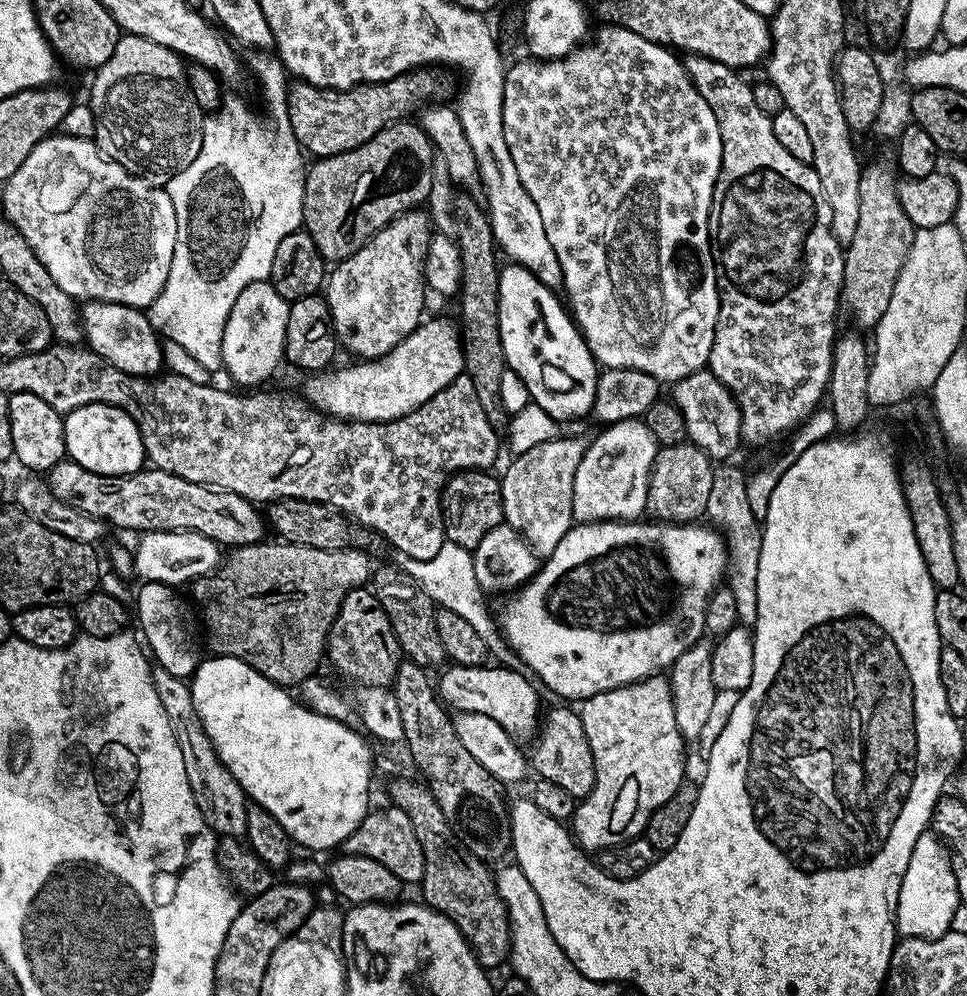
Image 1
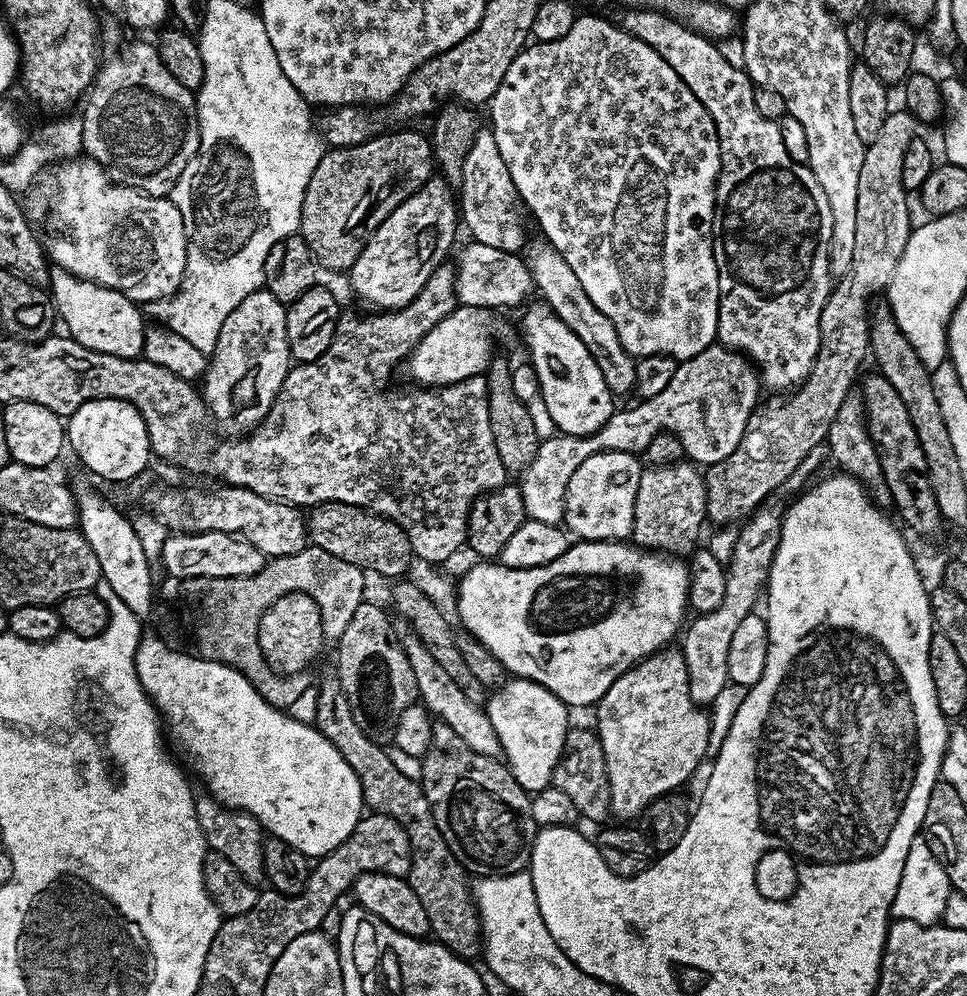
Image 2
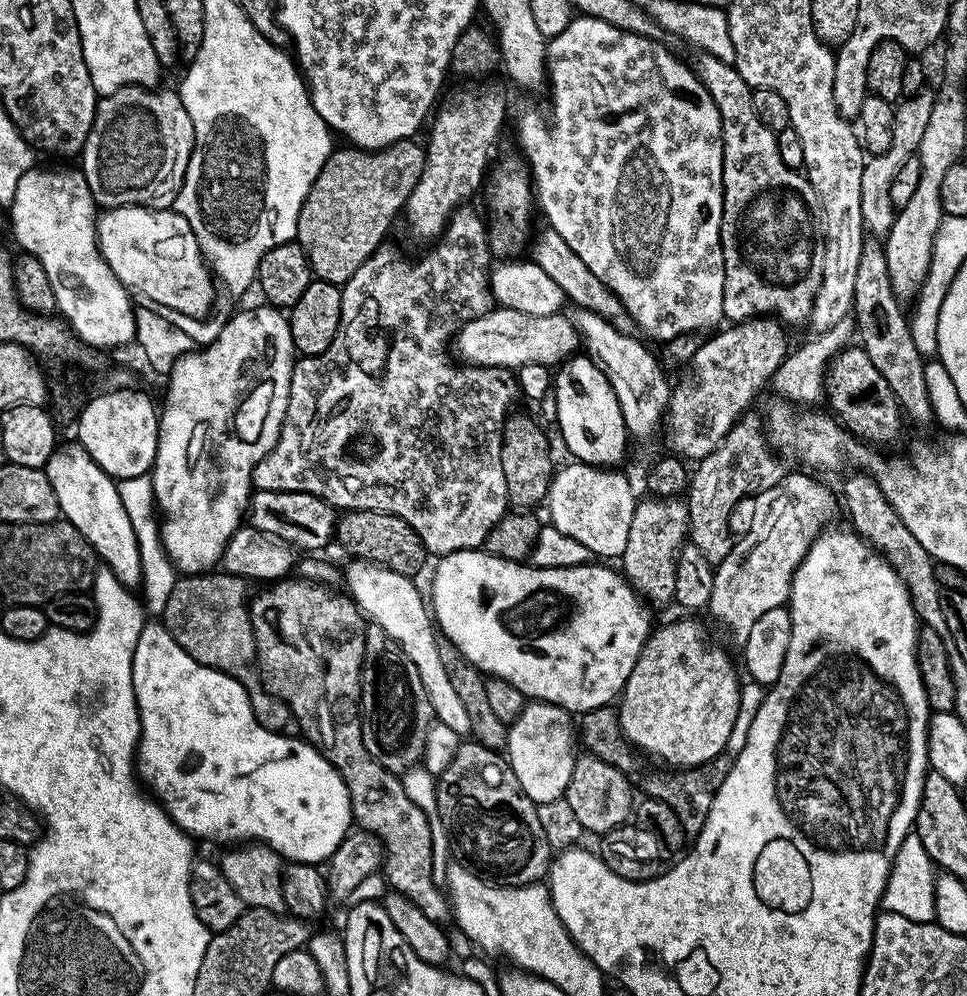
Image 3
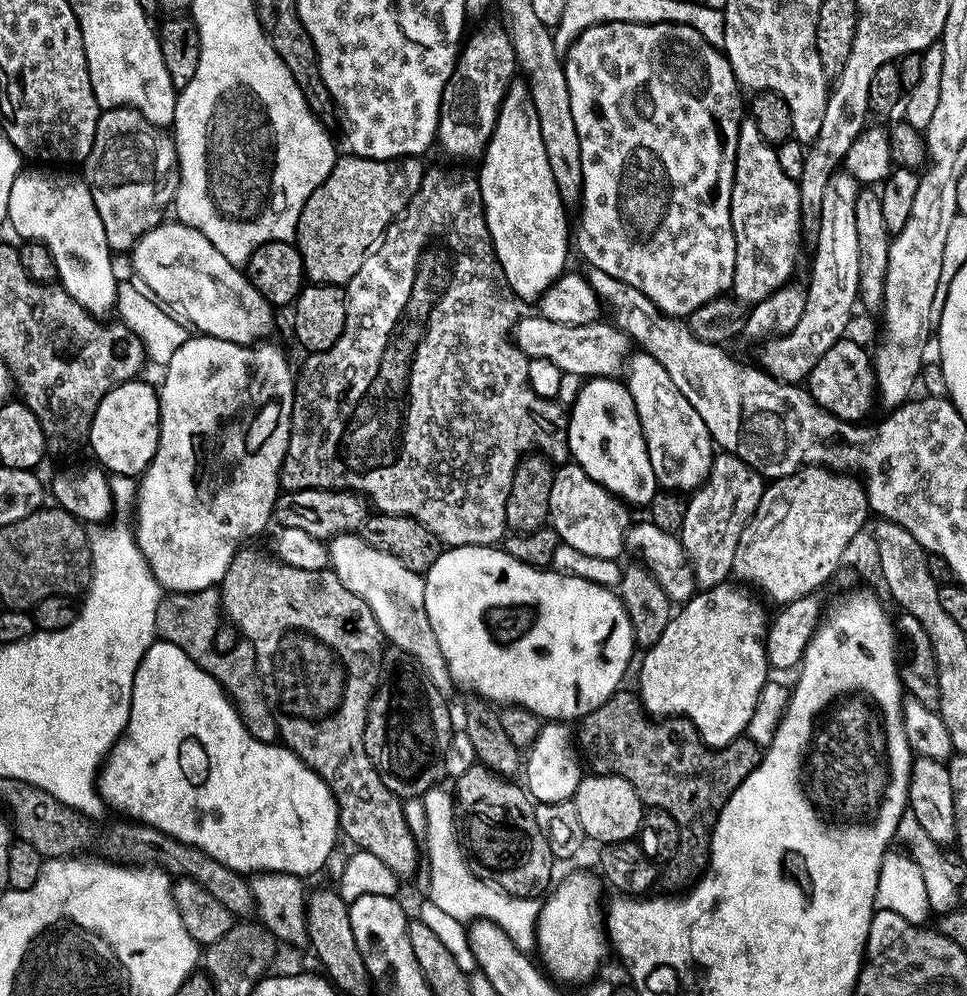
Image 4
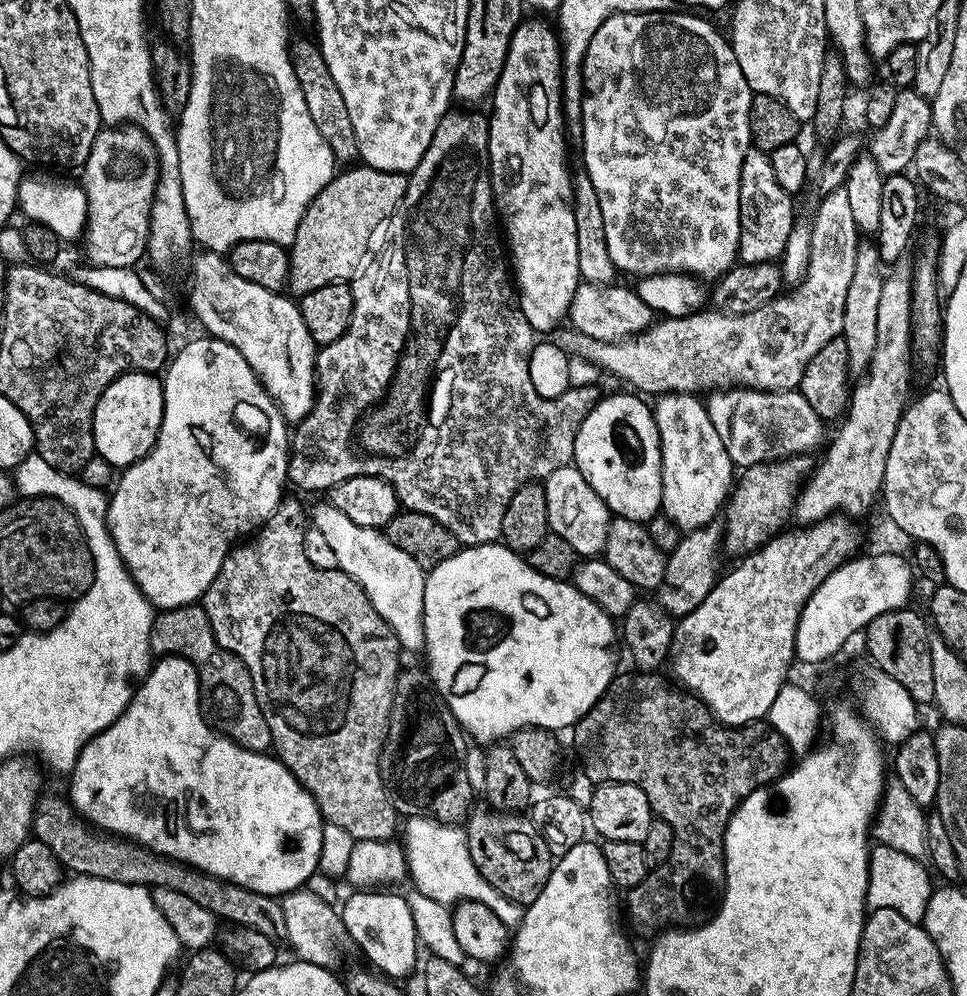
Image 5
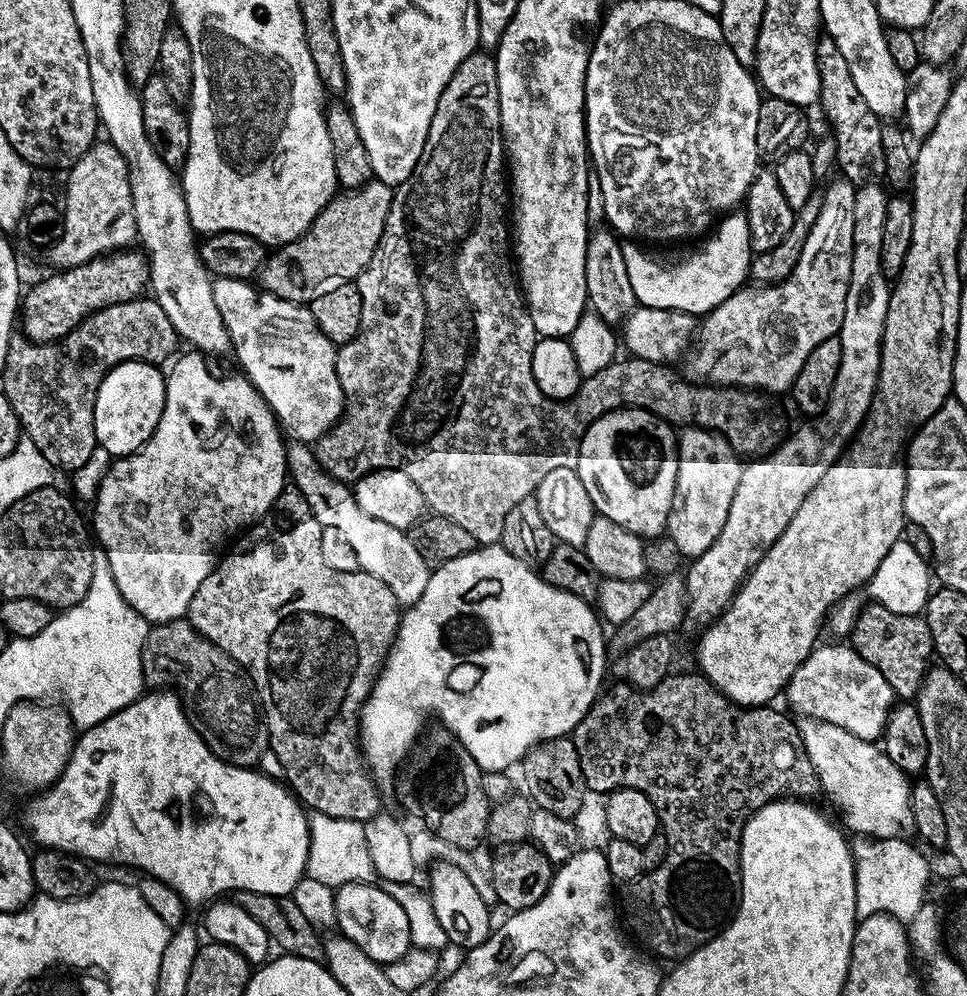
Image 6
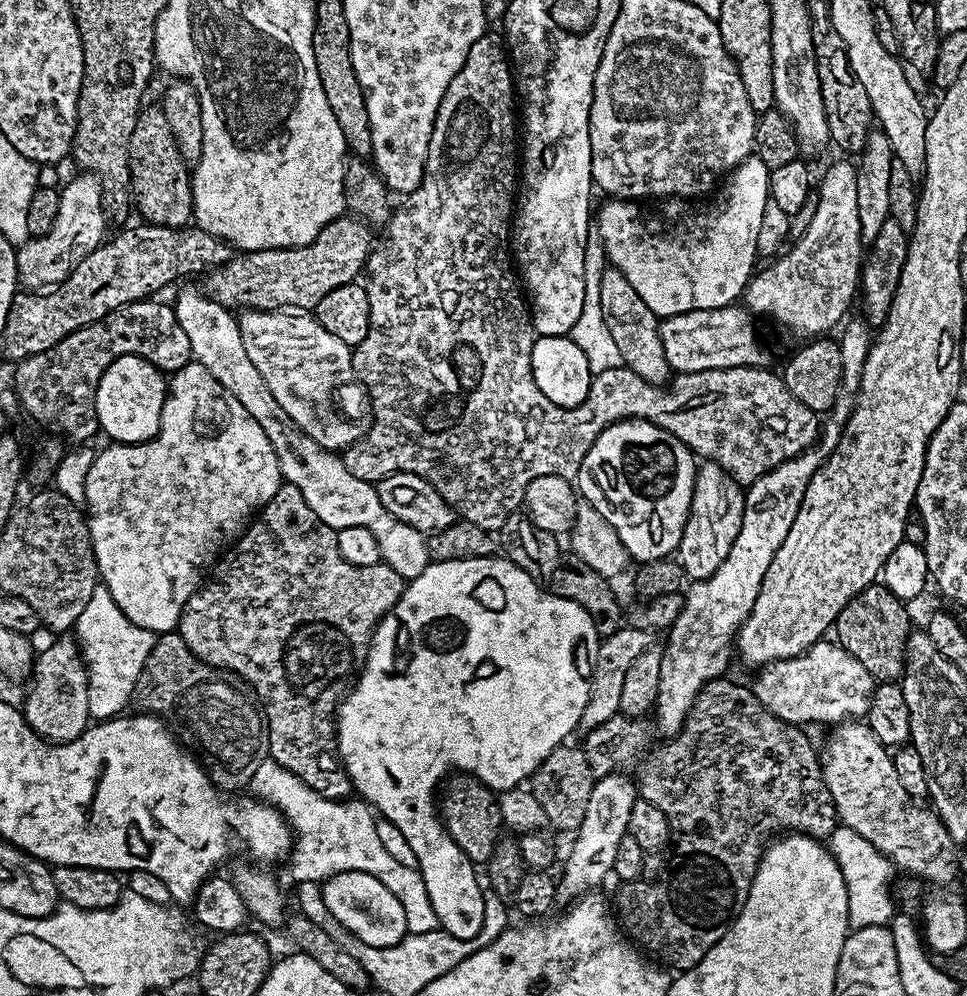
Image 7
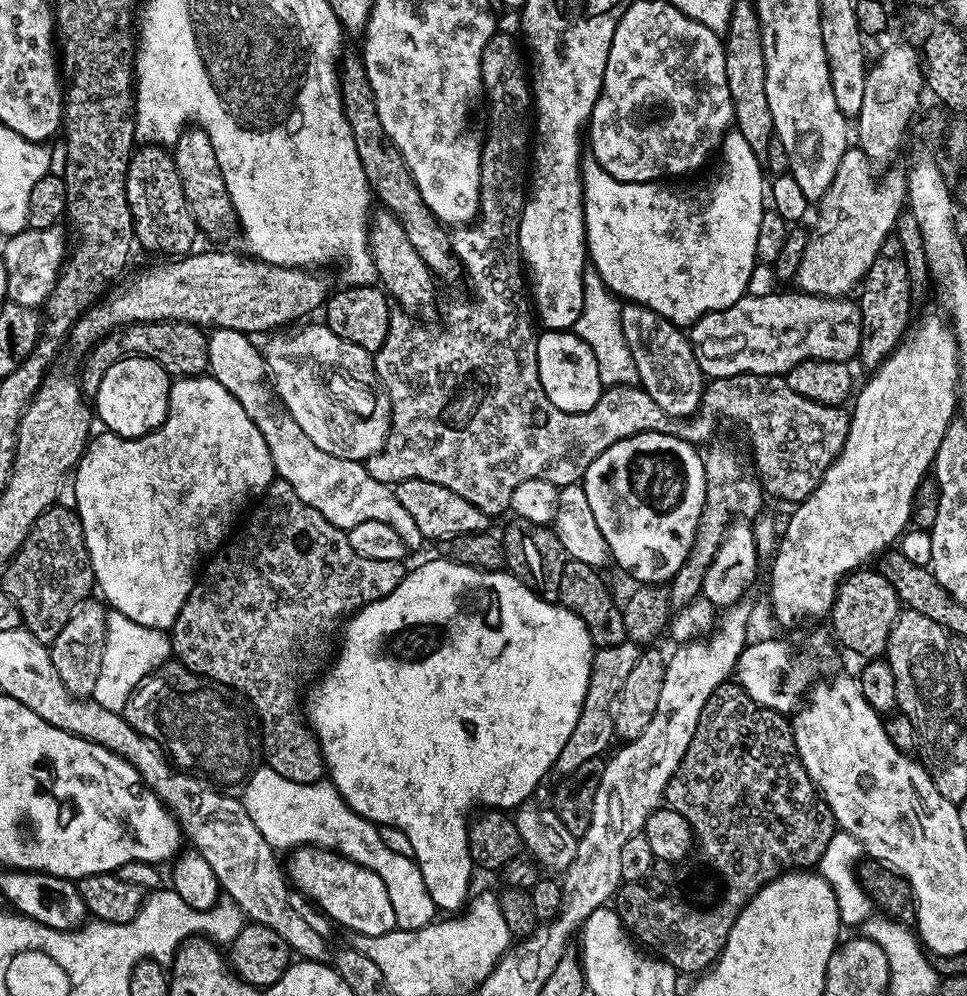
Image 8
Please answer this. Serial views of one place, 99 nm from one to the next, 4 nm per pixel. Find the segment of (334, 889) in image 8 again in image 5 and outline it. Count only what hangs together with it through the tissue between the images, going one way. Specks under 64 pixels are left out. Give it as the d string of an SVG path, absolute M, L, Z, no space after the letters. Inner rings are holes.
M356 890L353 896L345 902L342 907L342 915L344 925L348 931L349 941L353 945L356 944L364 951L364 956L369 965L373 969L379 970L385 977L400 978L396 976L404 976L416 964L416 948L418 949L418 941L416 931L412 925L410 918L410 906L407 899L403 895L395 896L392 890Z

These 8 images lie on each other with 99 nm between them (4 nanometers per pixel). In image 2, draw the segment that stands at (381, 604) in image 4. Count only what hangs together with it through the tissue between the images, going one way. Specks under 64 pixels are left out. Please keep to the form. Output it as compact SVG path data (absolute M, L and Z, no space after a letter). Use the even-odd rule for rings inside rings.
M405 635L402 647L414 670L416 690L424 708L439 723L450 726L450 730L454 730L454 734L458 734L458 738L462 738L462 742L466 742L466 746L470 746L470 750L474 750L478 754L499 757L501 755L500 734L494 730L487 711L481 705L470 702L470 698L466 698L466 694L462 694L462 690L458 690L458 682L454 682L454 678L450 678L450 674L446 674L446 670L442 670L442 666L438 666L438 662L434 662L434 658L430 658L430 652L415 636Z

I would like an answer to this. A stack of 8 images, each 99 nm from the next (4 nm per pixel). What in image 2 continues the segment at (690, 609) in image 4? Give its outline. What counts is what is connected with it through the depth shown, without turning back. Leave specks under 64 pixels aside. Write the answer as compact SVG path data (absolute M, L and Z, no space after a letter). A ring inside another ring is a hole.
M665 646L645 660L637 660L627 668L594 705L596 737L602 742L606 758L606 774L610 782L611 815L620 820L639 817L660 796L675 793L696 772L707 754L710 734L709 713L688 696L688 675L684 653L679 647Z

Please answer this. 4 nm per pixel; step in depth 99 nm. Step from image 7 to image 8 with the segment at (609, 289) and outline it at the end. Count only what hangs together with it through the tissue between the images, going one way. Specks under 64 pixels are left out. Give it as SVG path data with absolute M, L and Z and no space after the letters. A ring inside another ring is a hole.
M628 302L621 307L620 321L634 358L636 378L643 388L669 418L687 418L700 409L706 377L694 358L692 344L677 325L671 324L662 314L650 310L645 304Z

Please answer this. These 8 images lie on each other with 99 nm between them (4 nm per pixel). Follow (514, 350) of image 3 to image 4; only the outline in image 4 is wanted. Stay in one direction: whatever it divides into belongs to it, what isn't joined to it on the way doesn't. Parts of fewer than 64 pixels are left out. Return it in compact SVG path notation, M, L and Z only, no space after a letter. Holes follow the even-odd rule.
M539 314L524 315L517 321L512 336L517 348L529 359L546 358L569 377L592 379L619 375L622 361L629 355L630 339L613 323L595 320L586 324L554 322ZM629 346L629 348L628 348ZM625 355L625 356L624 356ZM624 356L624 357L623 357ZM620 359L621 364L620 364ZM572 375L572 376L571 376Z

